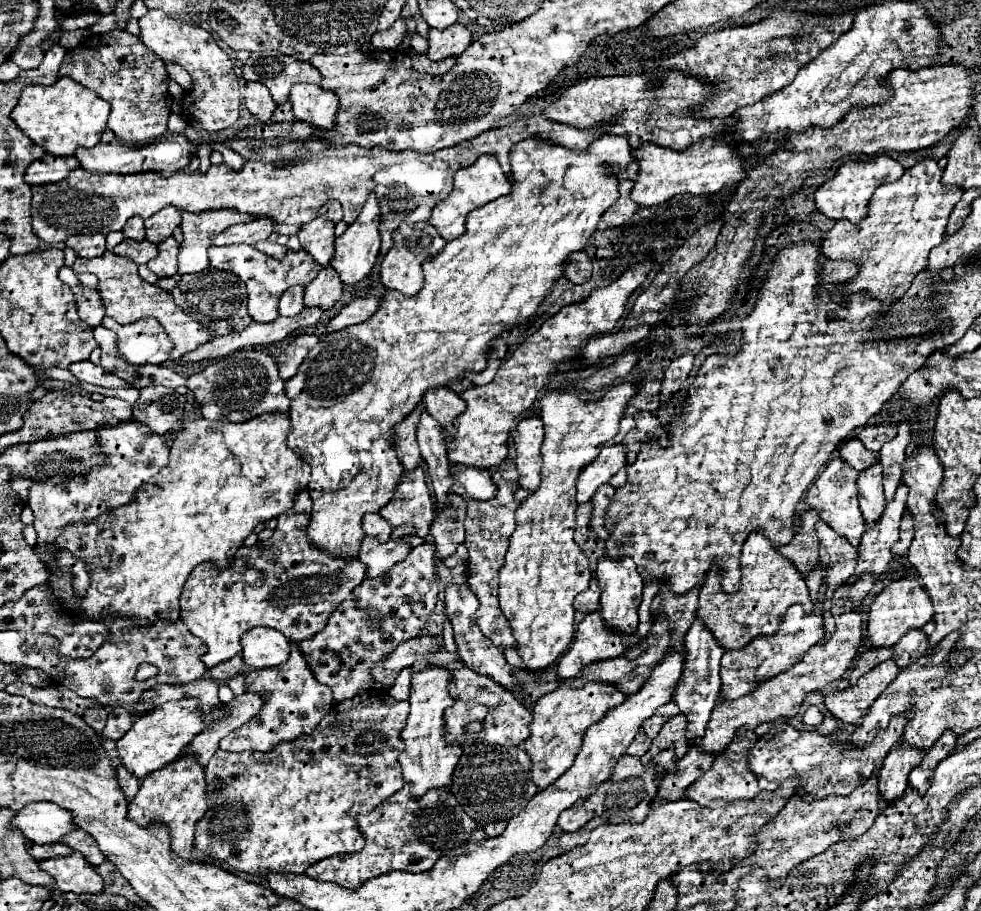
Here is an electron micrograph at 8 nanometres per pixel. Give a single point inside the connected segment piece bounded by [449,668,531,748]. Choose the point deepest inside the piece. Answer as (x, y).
(508, 725)

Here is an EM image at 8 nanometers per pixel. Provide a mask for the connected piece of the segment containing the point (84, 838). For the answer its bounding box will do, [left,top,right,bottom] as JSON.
[61,830,105,866]

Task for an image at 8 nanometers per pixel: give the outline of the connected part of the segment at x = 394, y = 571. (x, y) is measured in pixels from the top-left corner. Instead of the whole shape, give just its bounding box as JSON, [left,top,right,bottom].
[299,544,439,704]

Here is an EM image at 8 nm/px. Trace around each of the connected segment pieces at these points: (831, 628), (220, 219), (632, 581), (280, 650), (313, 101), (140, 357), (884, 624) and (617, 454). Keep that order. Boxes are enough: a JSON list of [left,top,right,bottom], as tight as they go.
[[807,520,857,642],[179,208,257,276],[595,558,643,634],[243,628,289,668],[289,84,339,128],[103,318,171,364],[867,578,933,648],[577,444,627,502]]

